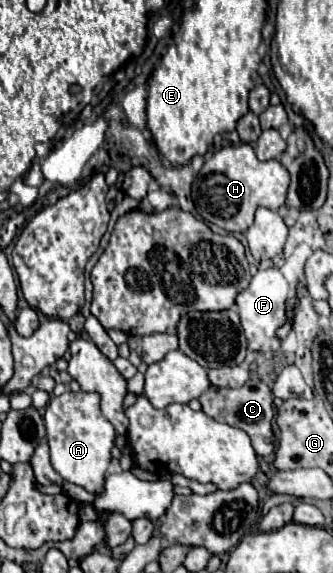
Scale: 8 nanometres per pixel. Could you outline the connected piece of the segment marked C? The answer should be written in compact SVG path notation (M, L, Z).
M257 376L249 378L245 386L241 388L209 388L201 398L203 412L211 416L217 422L225 422L229 426L241 428L249 434L253 448L259 456L269 456L275 452L275 434L273 434L273 418L275 418L275 406L273 406L273 394L267 384L263 384Z

